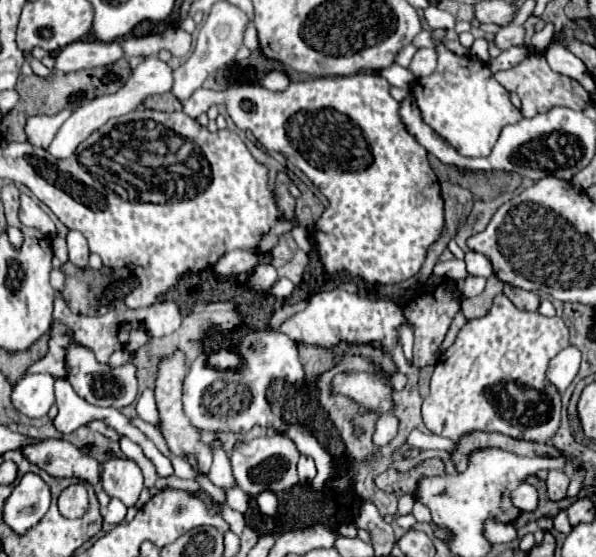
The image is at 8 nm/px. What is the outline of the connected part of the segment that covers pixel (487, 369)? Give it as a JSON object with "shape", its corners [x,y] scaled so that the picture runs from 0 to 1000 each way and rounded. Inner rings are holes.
{"shape":[[[834,530],[824,558],[814,569],[790,573],[770,598],[767,612],[737,641],[720,688],[720,709],[710,720],[710,759],[713,767],[753,788],[773,788],[794,774],[844,777],[861,788],[921,795],[941,763],[941,706],[921,688],[914,666],[918,652],[951,623],[955,591],[941,569],[911,569],[908,562],[888,562],[867,555],[847,530]],[[867,709],[867,713],[861,713]],[[861,724],[864,724],[864,763],[861,774]]]}

